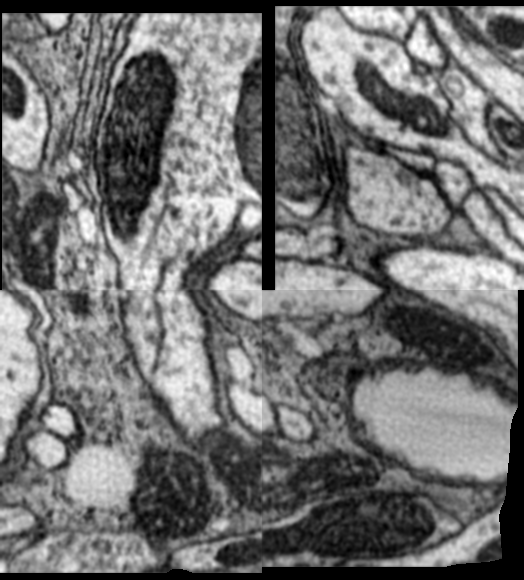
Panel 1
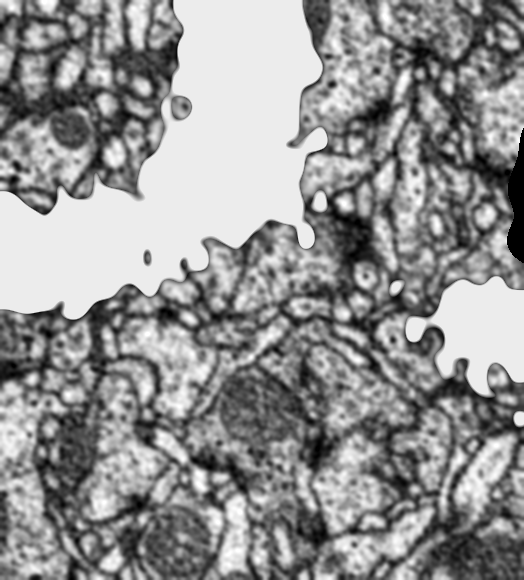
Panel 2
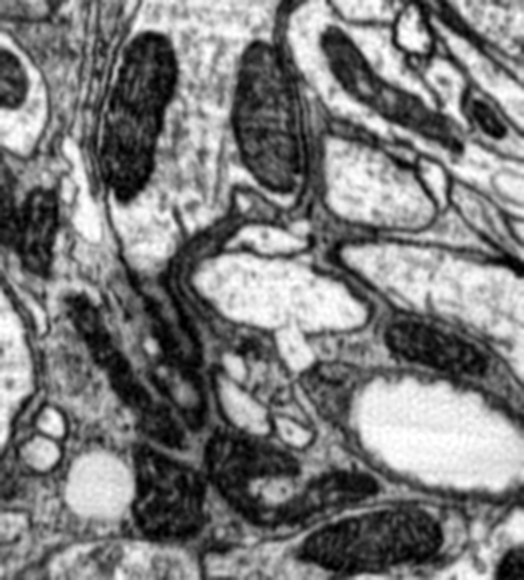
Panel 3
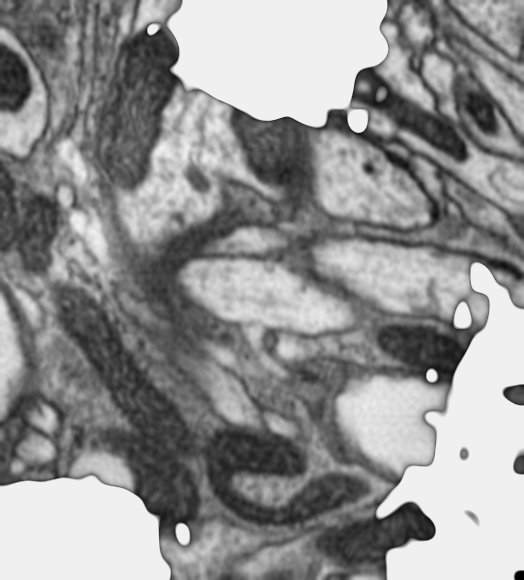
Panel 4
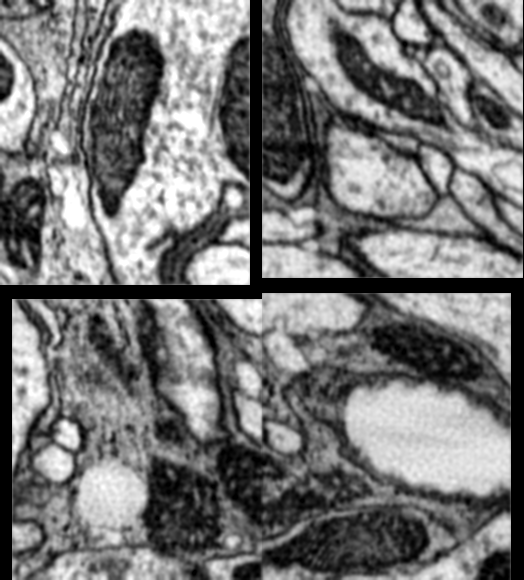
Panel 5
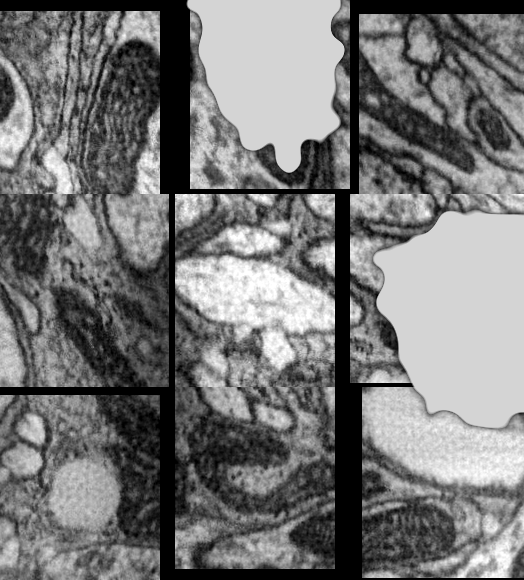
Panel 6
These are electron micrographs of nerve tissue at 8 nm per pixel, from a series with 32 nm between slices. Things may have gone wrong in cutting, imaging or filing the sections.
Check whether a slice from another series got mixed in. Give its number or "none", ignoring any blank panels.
2

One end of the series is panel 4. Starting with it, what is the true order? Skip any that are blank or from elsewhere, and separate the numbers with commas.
4, 6, 3, 5, 1

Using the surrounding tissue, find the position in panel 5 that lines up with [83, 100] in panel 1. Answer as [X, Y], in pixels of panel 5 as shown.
[68, 81]

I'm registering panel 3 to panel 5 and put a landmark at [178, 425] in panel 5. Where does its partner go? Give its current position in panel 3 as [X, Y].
[166, 416]

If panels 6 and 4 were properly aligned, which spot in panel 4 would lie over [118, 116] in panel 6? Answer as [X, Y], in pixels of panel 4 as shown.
[133, 105]

